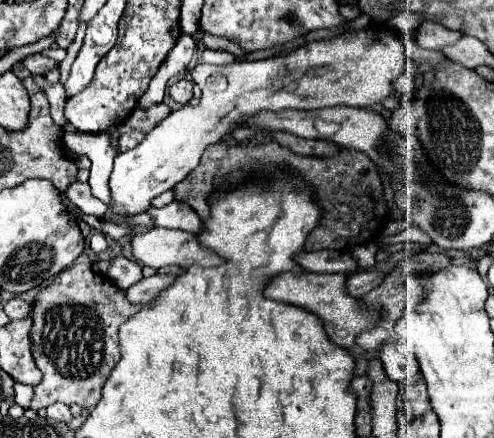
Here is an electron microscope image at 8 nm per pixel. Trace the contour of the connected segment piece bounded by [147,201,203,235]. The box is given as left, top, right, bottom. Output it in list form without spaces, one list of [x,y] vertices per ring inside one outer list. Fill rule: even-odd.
[[[173,201],[173,203],[165,205],[163,209],[151,207],[147,213],[153,215],[155,225],[161,225],[161,227],[185,229],[185,231],[191,231],[195,235],[201,233],[201,229],[203,229],[199,215],[187,203],[181,203],[181,201]]]

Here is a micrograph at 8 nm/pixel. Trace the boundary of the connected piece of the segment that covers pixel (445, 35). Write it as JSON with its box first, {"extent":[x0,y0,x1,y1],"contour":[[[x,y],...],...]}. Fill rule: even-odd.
{"extent":[415,21,461,49],"contour":[[[423,21],[417,27],[415,39],[423,49],[439,49],[439,47],[445,47],[445,45],[453,45],[459,37],[461,37],[461,33],[445,29],[435,21]]]}

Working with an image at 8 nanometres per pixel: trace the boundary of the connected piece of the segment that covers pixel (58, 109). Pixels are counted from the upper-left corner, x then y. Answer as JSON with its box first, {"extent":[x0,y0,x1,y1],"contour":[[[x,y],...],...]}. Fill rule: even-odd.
{"extent":[33,75,67,127],"contour":[[[35,75],[33,79],[35,79],[37,85],[45,91],[45,95],[47,95],[47,99],[49,99],[49,103],[51,103],[51,117],[53,117],[53,121],[55,121],[59,127],[65,127],[65,125],[67,125],[67,119],[65,119],[65,115],[63,115],[63,109],[65,109],[65,103],[67,103],[65,89],[63,89],[61,85],[49,87],[41,75]]]}

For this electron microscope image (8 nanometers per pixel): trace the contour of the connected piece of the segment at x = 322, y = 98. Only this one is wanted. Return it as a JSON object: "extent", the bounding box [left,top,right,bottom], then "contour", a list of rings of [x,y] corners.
{"extent":[103,25,405,221],"contour":[[[381,25],[365,27],[349,33],[349,37],[309,41],[287,55],[269,59],[231,65],[197,65],[191,75],[203,91],[201,101],[171,111],[137,147],[117,155],[109,179],[111,205],[103,221],[145,213],[153,197],[173,189],[199,165],[205,147],[219,143],[233,127],[241,127],[245,119],[259,111],[309,111],[335,105],[371,107],[395,93],[391,81],[405,69],[401,37]]]}

